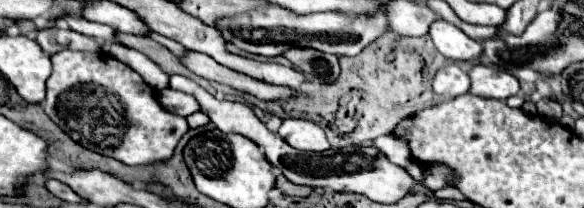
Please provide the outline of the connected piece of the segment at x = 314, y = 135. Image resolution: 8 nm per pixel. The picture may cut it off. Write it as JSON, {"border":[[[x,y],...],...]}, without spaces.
{"border":[[[288,118],[282,122],[278,134],[292,148],[302,150],[302,152],[324,152],[330,148],[330,142],[326,140],[324,130],[320,126],[308,122],[308,120]]]}

